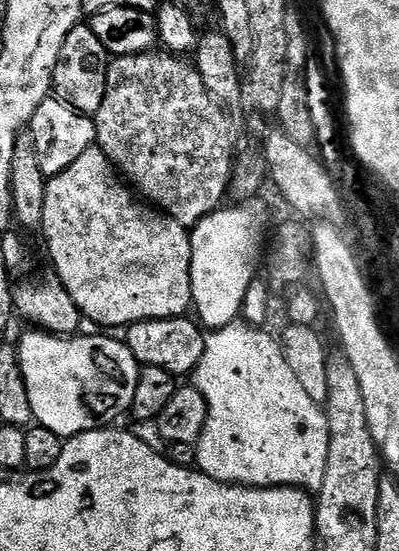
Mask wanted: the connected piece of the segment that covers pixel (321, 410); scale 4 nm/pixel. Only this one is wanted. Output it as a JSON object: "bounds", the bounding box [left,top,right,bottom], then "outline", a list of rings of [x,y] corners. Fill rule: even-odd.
{"bounds":[194,321,330,493],"outline":[[[237,321],[225,327],[215,328],[205,338],[202,361],[194,372],[194,385],[202,393],[202,397],[206,397],[208,416],[206,417],[204,432],[200,434],[200,440],[194,444],[194,451],[196,451],[195,466],[204,474],[214,477],[219,483],[234,483],[241,487],[299,487],[316,493],[319,492],[322,481],[326,477],[326,465],[330,453],[328,416],[325,408],[316,403],[314,397],[310,397],[310,393],[306,393],[306,389],[302,389],[298,377],[294,377],[294,369],[290,369],[290,365],[286,361],[281,340],[277,336],[275,339],[274,336],[267,335],[266,331],[248,322]]]}

